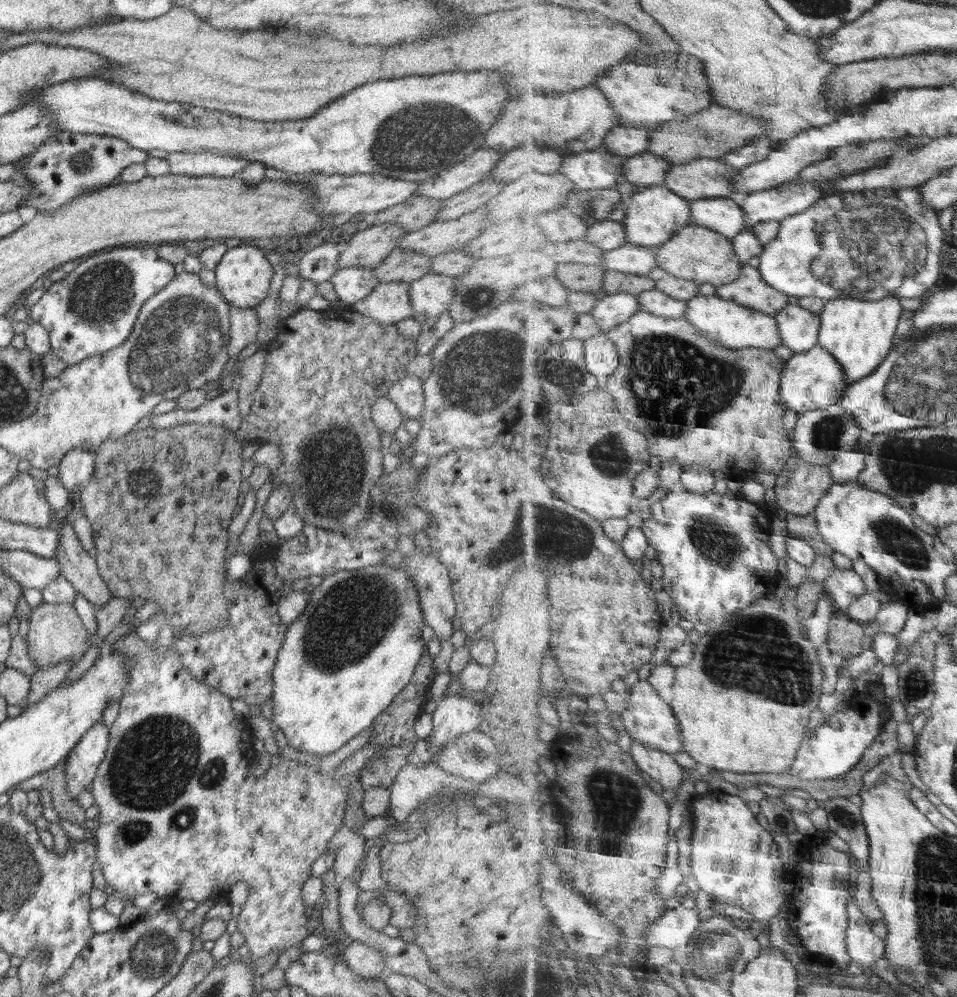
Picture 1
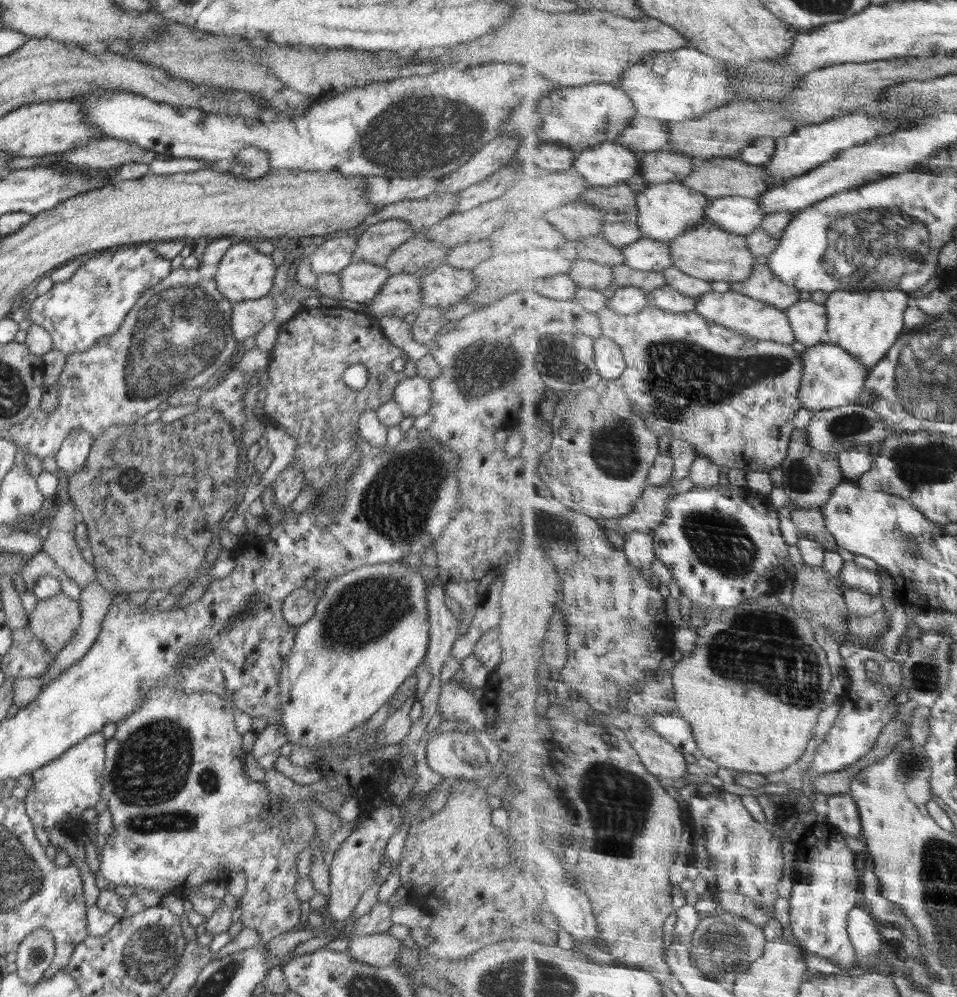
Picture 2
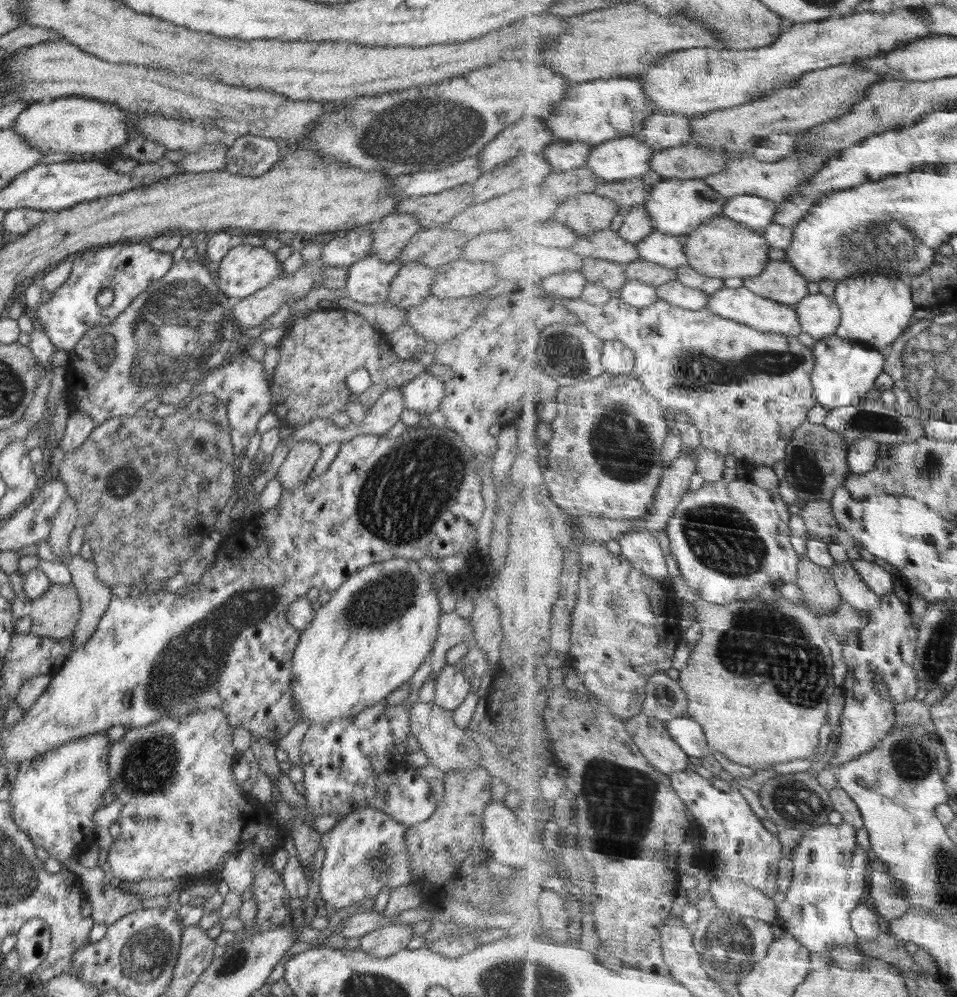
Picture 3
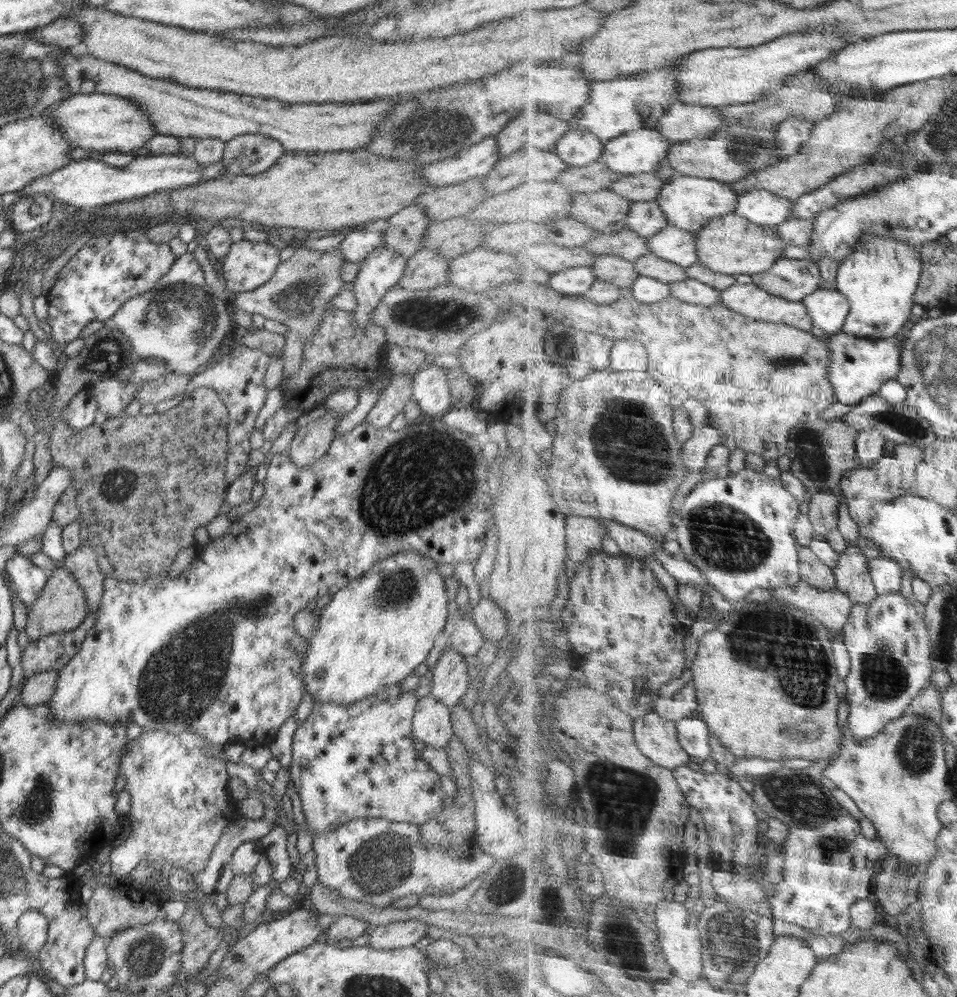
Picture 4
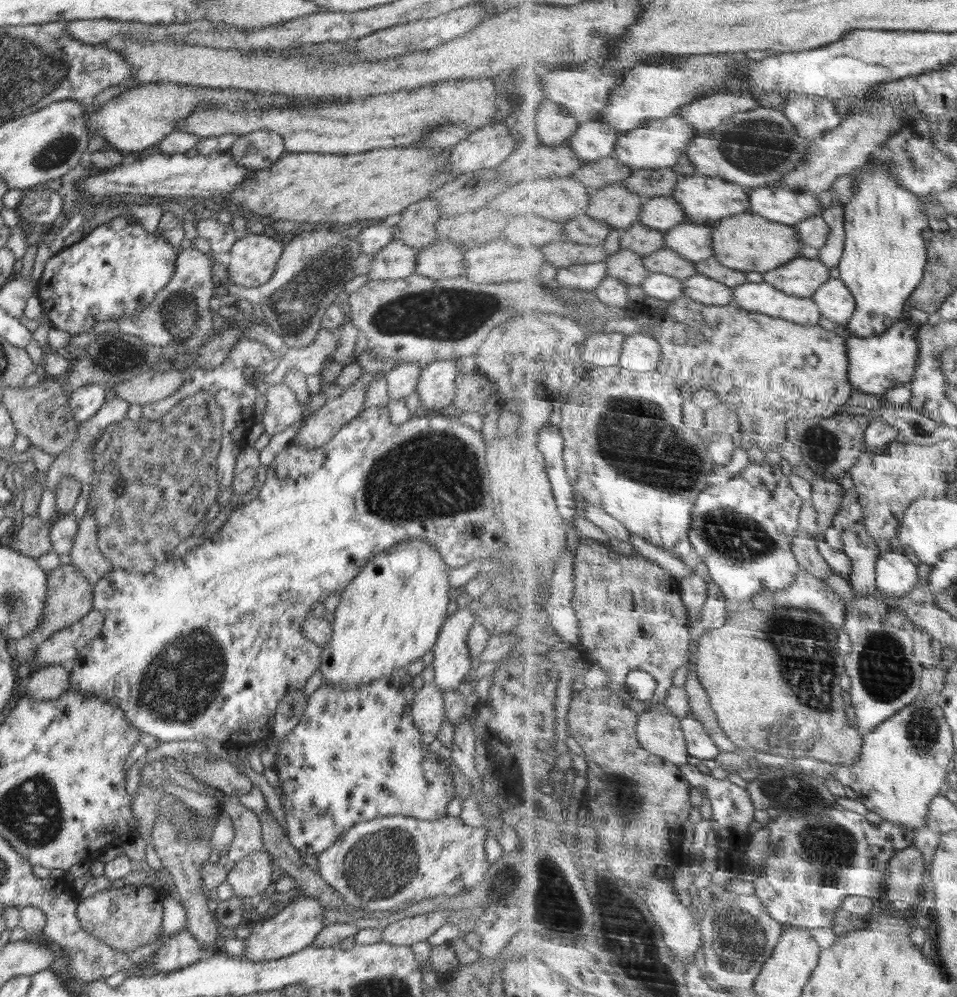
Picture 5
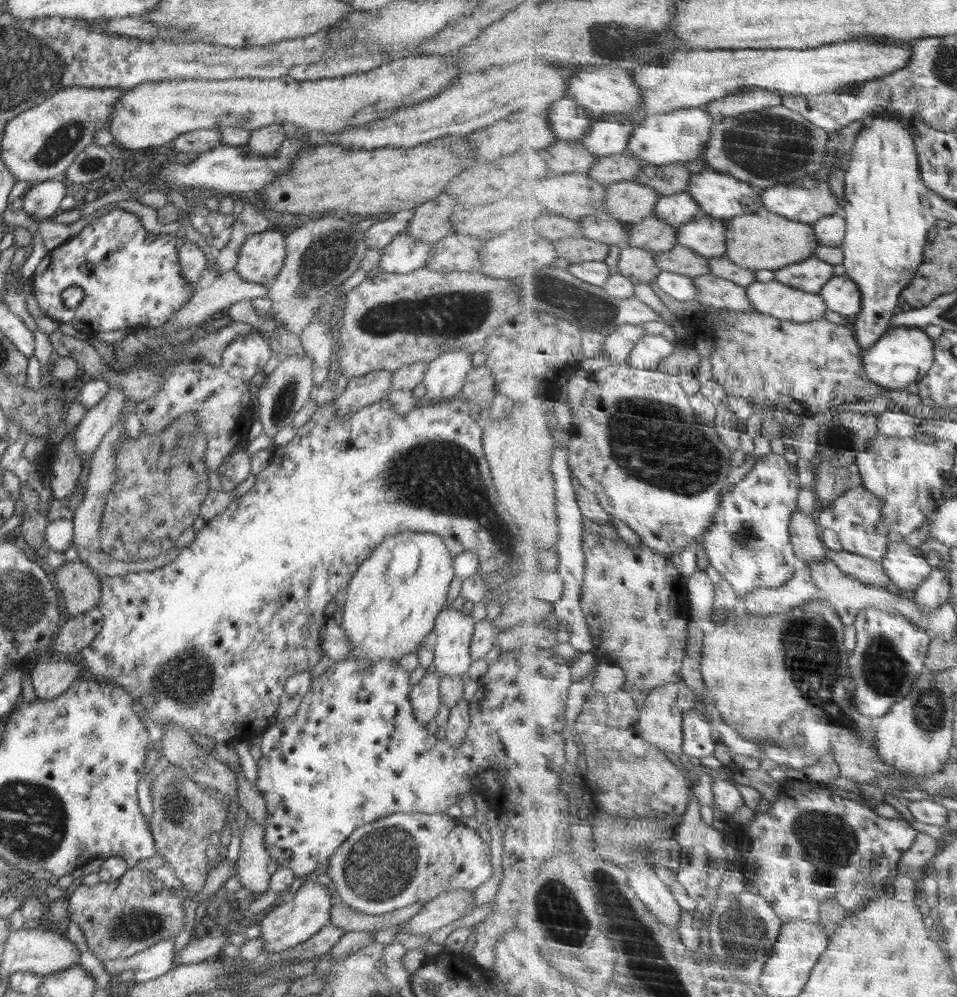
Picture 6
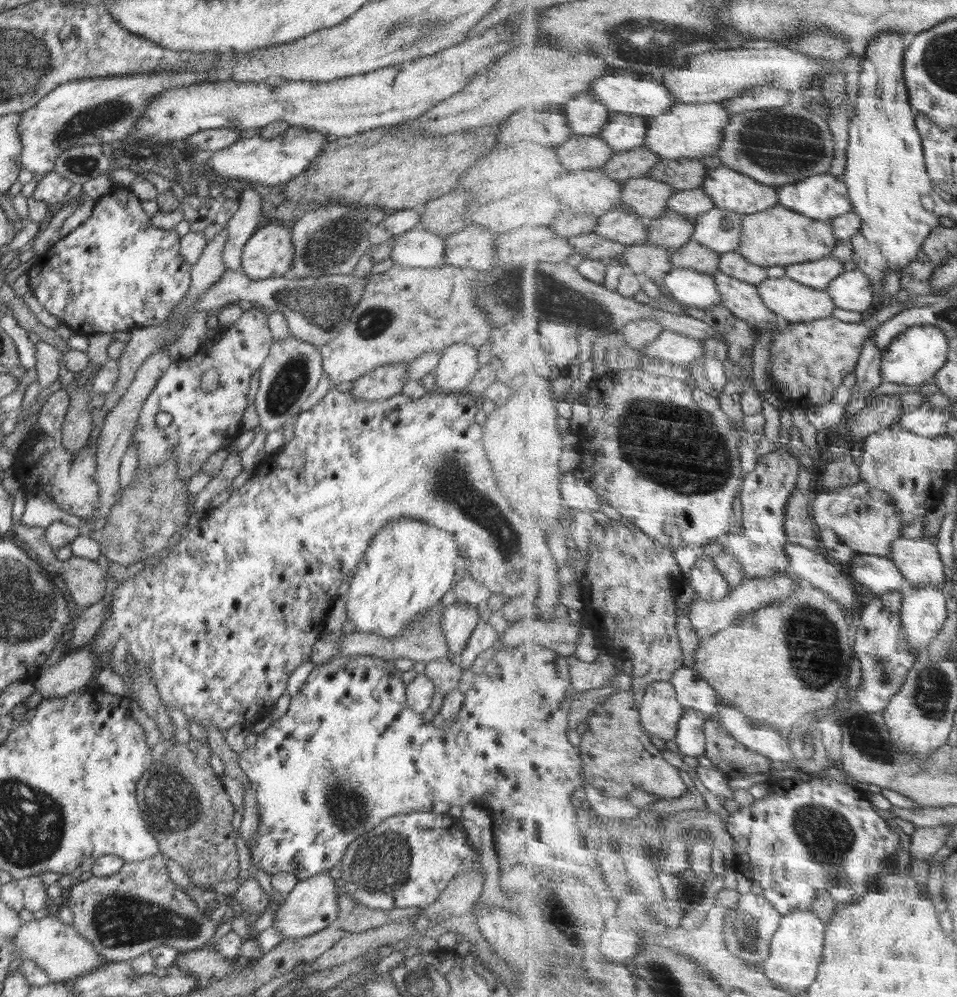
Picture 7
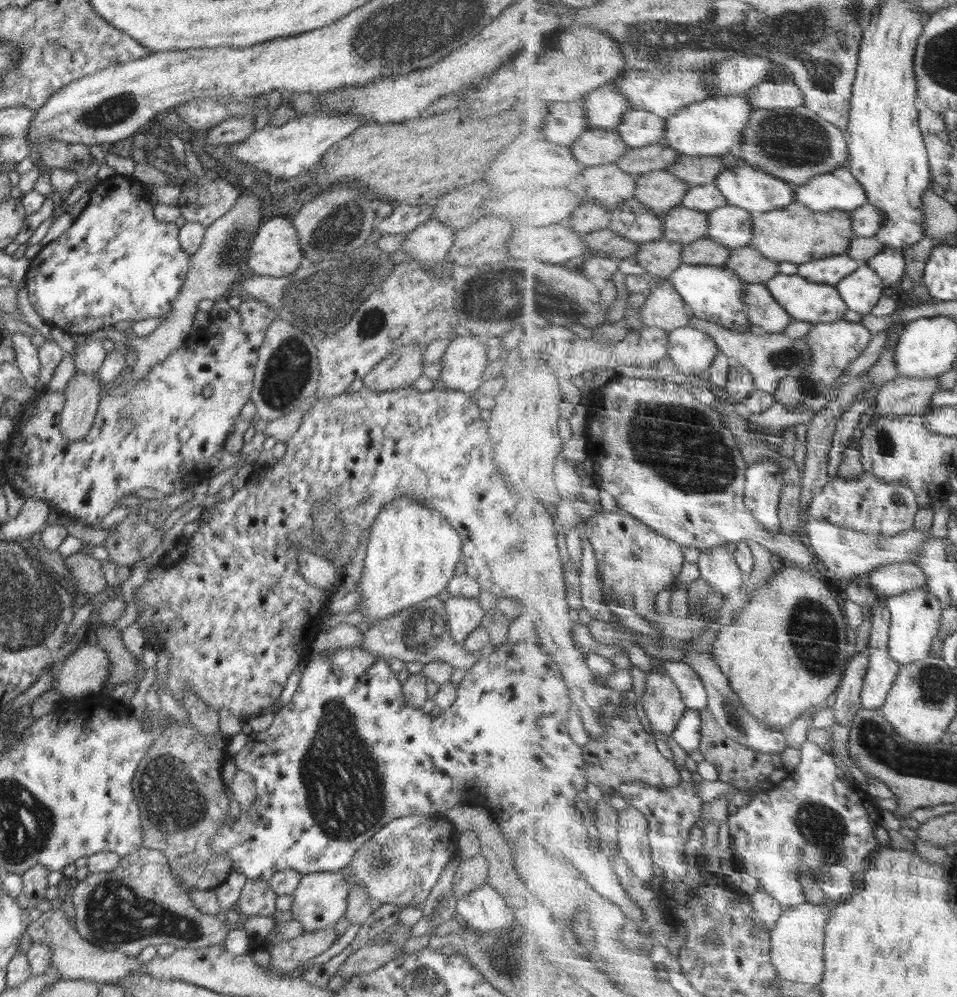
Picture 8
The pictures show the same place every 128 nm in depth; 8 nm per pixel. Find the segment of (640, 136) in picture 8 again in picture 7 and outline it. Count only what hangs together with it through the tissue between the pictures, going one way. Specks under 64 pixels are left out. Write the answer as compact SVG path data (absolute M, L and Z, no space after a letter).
M614 113L610 123L603 128L599 135L610 148L621 153L644 148L646 136L649 133L649 120L647 117Z

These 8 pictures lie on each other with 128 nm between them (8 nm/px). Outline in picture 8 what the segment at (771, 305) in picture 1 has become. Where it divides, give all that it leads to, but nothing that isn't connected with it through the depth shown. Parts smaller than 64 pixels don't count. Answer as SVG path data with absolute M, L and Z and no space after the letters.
M842 253L833 257L822 258L799 265L798 275L810 279L810 282L820 282L839 285L846 277L854 274L860 267L867 264L852 258L850 254Z

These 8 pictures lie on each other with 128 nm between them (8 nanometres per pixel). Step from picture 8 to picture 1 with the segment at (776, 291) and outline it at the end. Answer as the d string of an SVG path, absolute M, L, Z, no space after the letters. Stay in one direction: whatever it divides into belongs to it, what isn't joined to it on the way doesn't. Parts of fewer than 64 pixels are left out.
M699 294L696 298L689 300L685 317L694 324L696 330L702 332L702 335L718 342L720 346L726 346L726 349L748 351L752 348L764 348L773 350L784 344L776 315L754 310L750 306L742 306L741 303L732 302L718 294Z

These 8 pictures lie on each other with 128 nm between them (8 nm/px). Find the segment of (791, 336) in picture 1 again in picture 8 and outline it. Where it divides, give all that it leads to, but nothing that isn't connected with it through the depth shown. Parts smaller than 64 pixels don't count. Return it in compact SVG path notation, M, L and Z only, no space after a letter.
M867 264L846 277L837 287L849 308L864 315L870 314L887 293L884 278Z

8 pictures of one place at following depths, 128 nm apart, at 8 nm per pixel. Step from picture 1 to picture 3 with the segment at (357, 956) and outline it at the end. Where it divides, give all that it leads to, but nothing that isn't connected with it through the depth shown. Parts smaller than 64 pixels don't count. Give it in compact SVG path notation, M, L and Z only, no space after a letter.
M393 923L380 927L359 938L359 948L376 958L388 956L406 949L414 931L412 924Z

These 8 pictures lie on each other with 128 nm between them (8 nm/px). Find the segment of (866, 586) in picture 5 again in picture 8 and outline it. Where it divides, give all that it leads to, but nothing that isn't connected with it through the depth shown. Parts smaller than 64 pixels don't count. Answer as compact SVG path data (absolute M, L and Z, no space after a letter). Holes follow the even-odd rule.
M866 472L856 479L831 479L822 493L816 495L810 505L808 518L826 520L856 530L862 534L872 534L875 537L892 538L907 530L914 529L917 524L917 514L921 508L917 492L905 482L884 482L878 476ZM896 496L904 503L898 504Z

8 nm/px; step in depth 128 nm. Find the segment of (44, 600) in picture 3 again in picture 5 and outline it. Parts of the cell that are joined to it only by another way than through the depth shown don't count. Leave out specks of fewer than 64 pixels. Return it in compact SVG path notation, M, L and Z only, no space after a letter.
M71 564L61 565L59 568L48 572L47 596L43 620L37 625L37 630L32 634L22 637L16 642L16 653L19 662L33 662L36 658L36 649L42 641L52 636L58 630L70 627L81 620L88 612L93 610L93 588Z

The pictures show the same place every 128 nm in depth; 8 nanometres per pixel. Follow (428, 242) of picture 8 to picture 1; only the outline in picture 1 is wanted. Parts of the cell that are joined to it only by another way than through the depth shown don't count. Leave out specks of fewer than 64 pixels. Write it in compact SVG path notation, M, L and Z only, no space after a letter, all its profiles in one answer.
M338 268L329 280L334 286L340 301L349 306L360 302L376 287L378 280L374 278L373 269L370 268Z

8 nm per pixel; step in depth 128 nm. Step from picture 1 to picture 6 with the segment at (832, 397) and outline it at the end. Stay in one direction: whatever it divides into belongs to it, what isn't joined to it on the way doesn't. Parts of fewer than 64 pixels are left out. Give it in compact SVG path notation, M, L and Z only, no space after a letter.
M894 327L878 341L878 344L862 351L865 360L864 375L886 389L906 389L914 382L919 384L930 369L934 368L936 347L937 343L928 336L924 328Z

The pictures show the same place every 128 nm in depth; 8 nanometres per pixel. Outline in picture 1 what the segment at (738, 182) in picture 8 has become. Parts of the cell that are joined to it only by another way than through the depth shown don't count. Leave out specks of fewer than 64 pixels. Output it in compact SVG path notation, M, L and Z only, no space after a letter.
M665 184L653 185L635 192L630 198L627 215L623 221L628 243L659 248L671 241L681 229L694 224L692 201L683 197Z

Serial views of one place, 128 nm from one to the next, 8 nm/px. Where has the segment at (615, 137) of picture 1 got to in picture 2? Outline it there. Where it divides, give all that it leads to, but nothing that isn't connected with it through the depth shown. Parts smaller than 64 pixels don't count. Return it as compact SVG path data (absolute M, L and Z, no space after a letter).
M636 116L633 126L617 139L627 150L645 154L666 150L669 140L668 121Z

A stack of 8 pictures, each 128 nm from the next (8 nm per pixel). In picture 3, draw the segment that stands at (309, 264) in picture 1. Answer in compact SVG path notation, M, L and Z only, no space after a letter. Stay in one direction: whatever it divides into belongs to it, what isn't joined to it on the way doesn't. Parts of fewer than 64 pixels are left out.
M359 229L347 231L342 237L332 235L324 241L320 261L325 267L351 267L372 253L371 234L362 234Z

